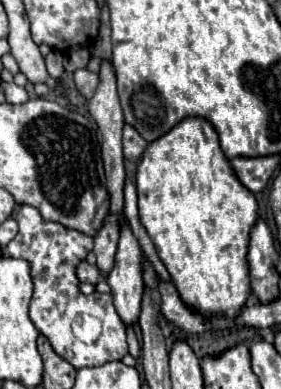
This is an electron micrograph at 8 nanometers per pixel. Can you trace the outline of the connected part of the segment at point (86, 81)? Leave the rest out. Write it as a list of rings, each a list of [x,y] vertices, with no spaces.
[[[76,69],[74,71],[74,83],[76,83],[76,89],[80,91],[80,95],[84,99],[90,99],[98,87],[98,75],[88,71],[88,69]]]

